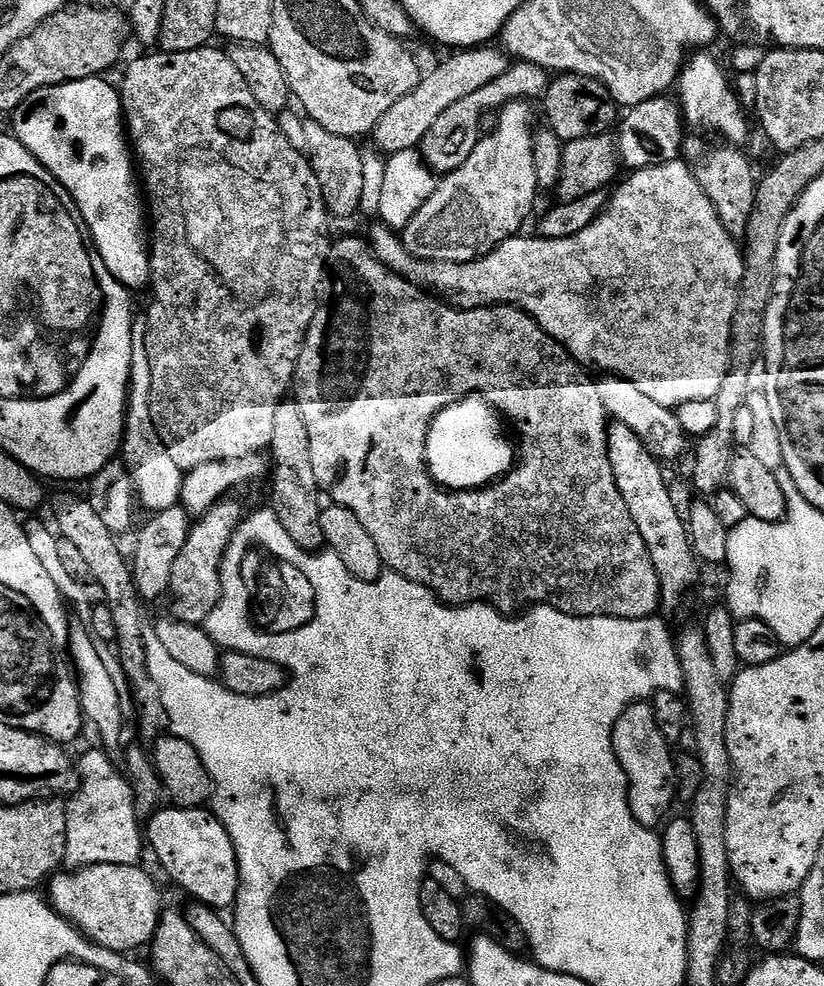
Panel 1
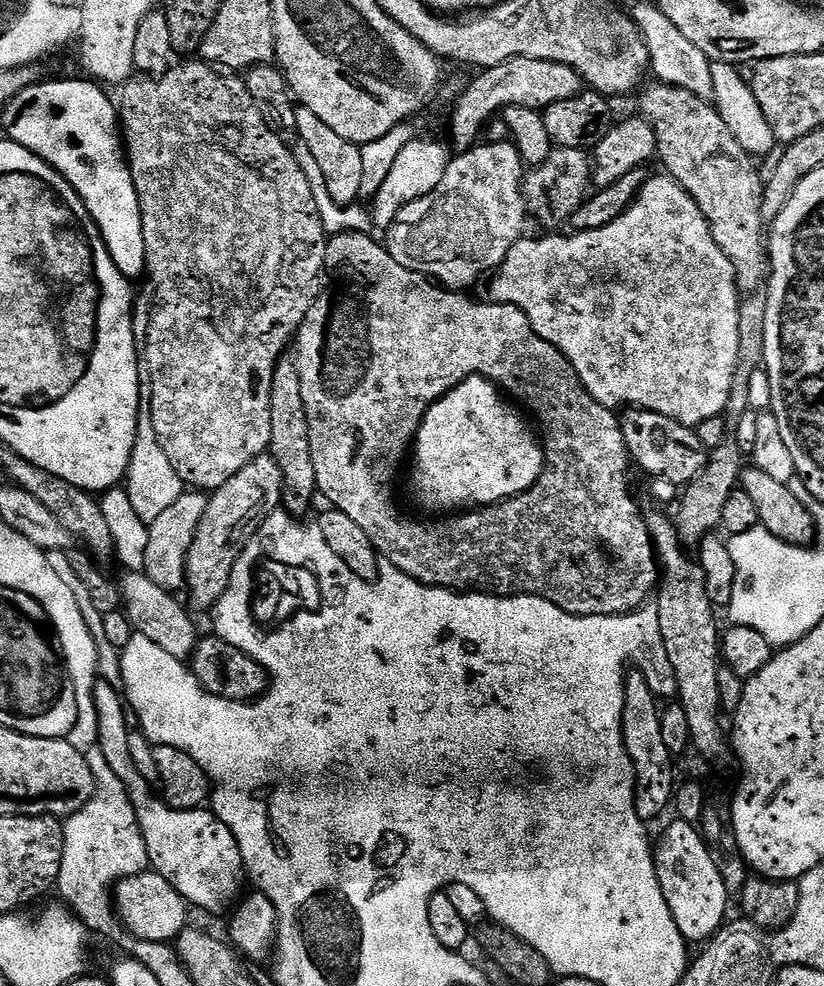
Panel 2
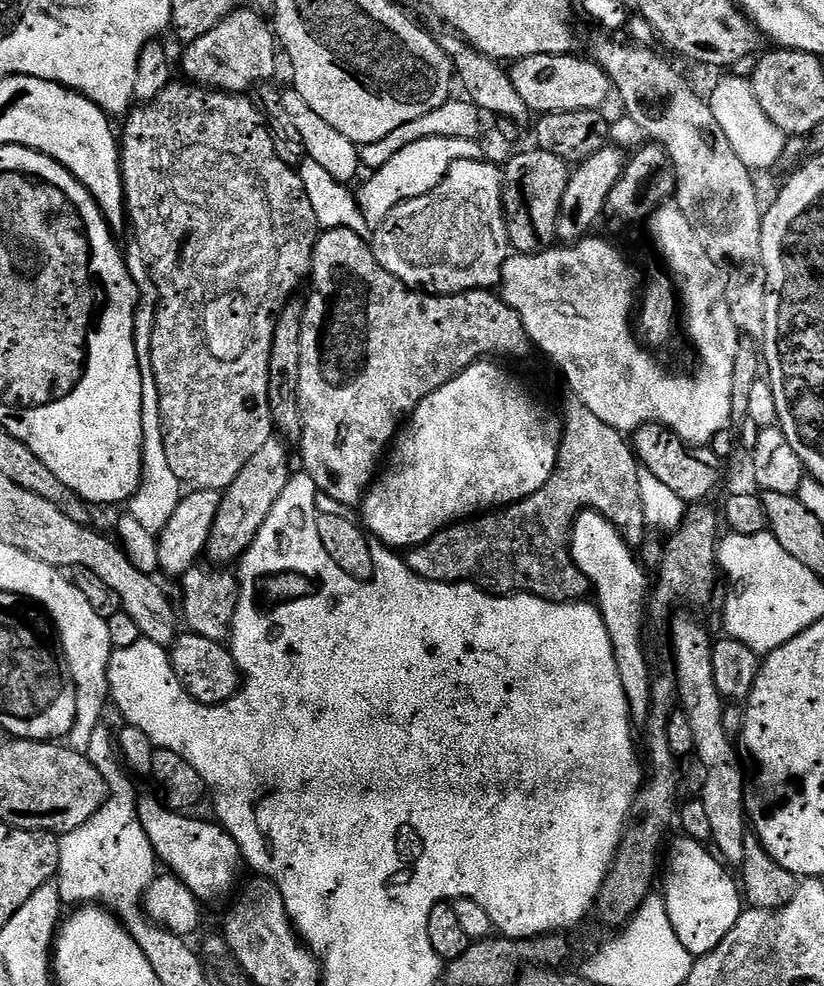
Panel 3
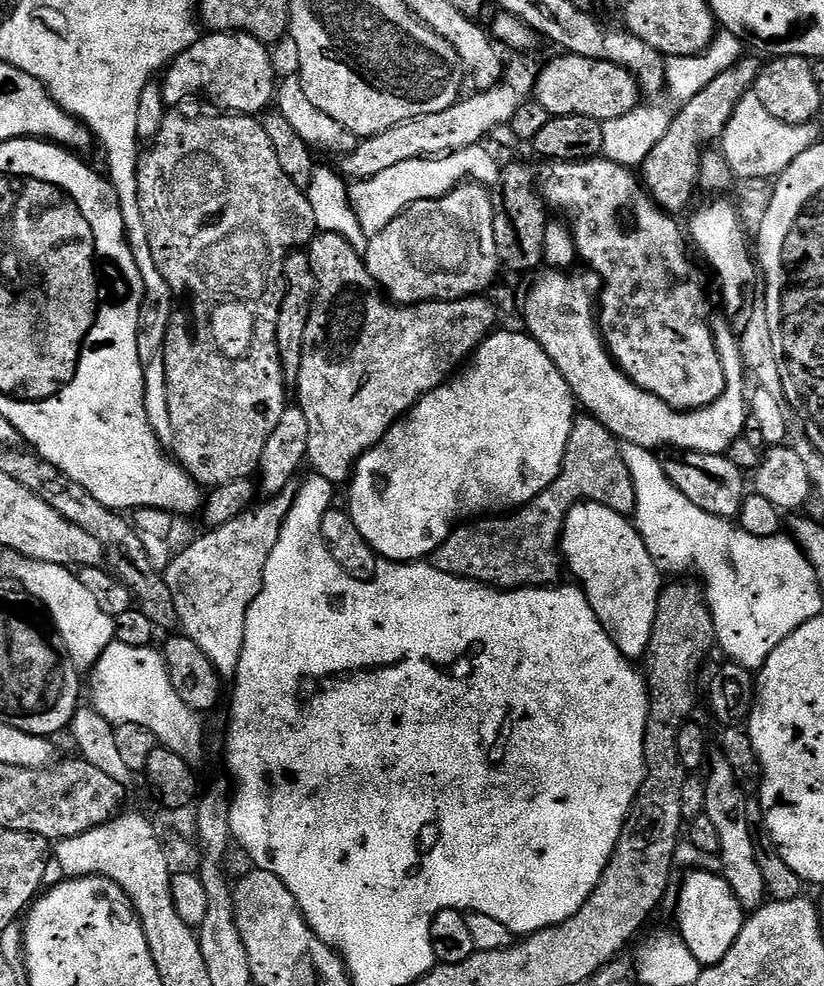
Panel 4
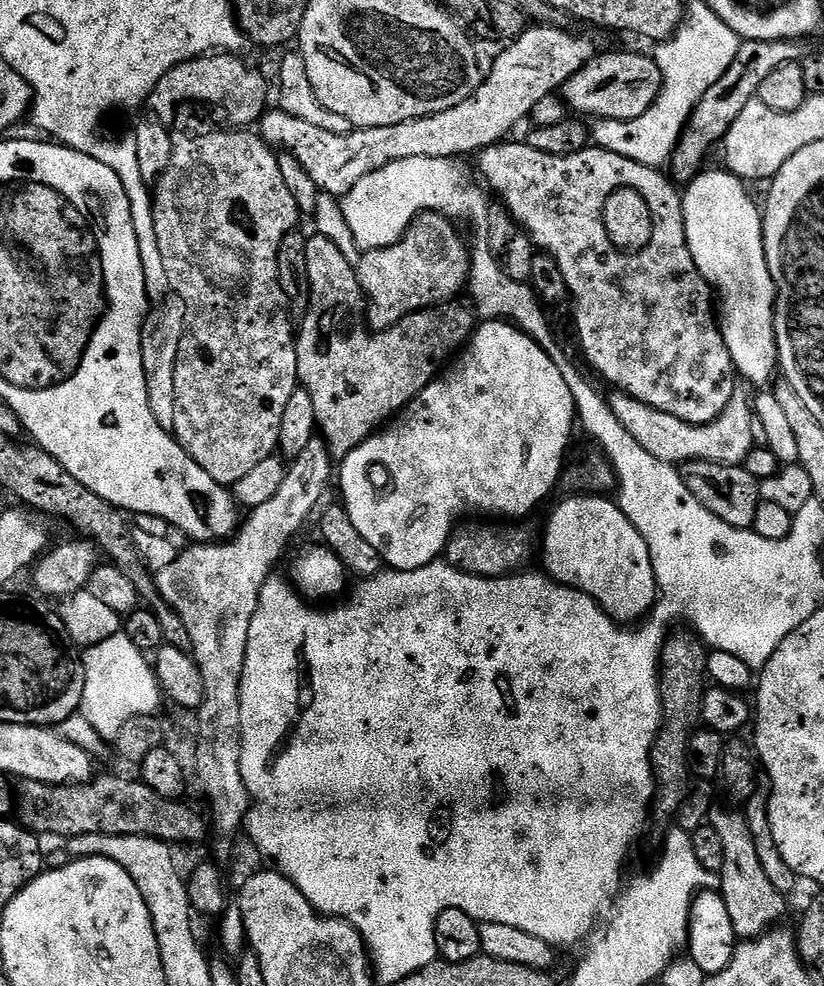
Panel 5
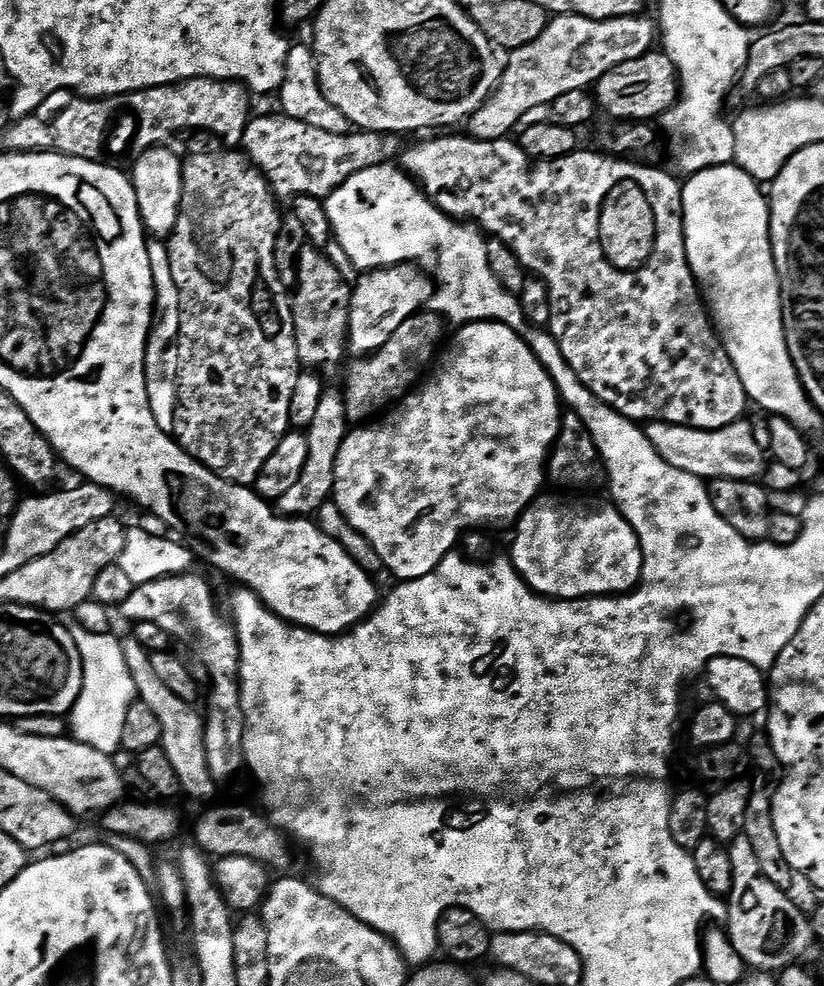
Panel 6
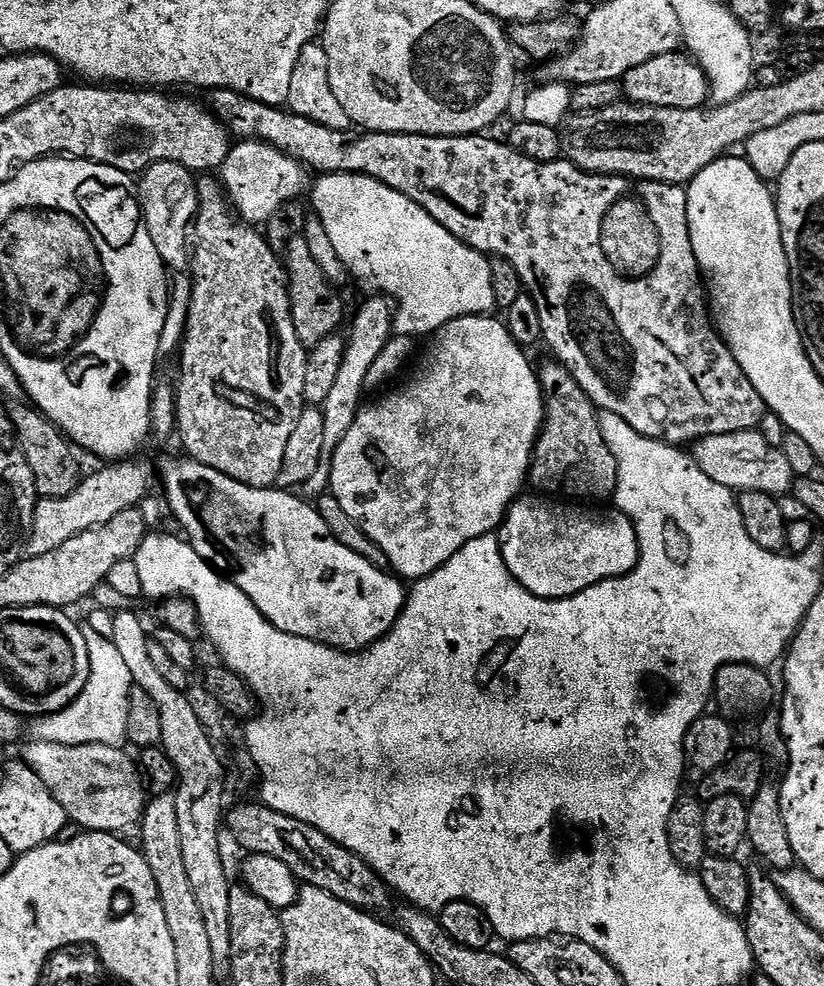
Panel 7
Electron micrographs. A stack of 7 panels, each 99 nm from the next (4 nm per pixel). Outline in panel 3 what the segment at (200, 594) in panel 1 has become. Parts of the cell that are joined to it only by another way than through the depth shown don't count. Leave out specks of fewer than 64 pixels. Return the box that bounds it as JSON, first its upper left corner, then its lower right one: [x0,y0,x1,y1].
[206,438,290,566]

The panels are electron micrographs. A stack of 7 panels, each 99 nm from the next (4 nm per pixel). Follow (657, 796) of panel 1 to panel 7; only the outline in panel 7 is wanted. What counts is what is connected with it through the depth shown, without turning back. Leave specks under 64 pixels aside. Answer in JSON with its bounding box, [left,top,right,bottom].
[498,495,640,600]

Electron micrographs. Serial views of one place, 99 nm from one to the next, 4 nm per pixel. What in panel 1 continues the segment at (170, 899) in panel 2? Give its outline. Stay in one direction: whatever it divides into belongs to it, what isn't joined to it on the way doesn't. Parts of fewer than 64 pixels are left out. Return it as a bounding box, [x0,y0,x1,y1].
[46,864,162,954]

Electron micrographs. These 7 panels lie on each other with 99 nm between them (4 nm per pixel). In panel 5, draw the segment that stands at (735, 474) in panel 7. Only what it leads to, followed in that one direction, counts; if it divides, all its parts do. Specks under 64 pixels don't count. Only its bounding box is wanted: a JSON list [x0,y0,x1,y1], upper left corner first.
[610,390,753,466]

